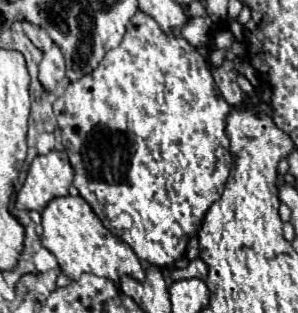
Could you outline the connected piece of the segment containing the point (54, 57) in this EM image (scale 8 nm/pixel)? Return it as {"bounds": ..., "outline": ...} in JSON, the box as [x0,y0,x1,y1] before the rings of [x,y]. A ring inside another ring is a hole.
{"bounds":[39,44,65,90],"outline":[[[53,44],[47,52],[43,52],[43,60],[39,62],[39,82],[45,90],[55,90],[57,82],[65,78],[65,60],[57,44]]]}

